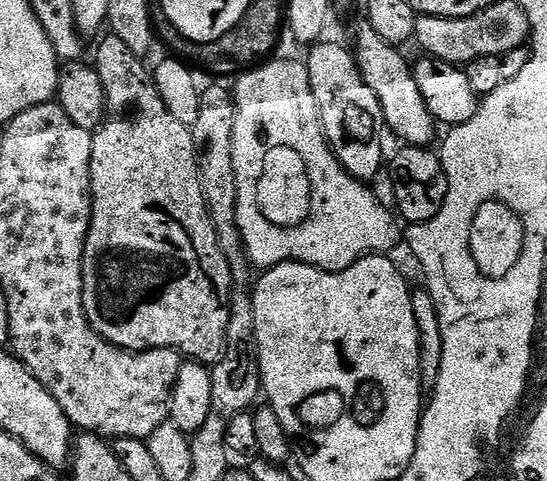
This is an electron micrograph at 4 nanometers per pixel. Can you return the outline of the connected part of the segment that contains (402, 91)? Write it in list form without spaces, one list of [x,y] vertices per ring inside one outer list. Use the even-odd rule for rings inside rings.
[[[367,22],[362,23],[362,28],[357,32],[357,68],[363,74],[367,86],[375,94],[375,98],[381,107],[381,119],[384,127],[389,128],[401,139],[402,145],[411,148],[429,148],[432,145],[433,135],[439,131],[433,116],[427,110],[427,104],[423,102],[423,96],[419,94],[419,86],[413,77],[413,69],[410,61],[401,57],[402,49],[387,43]]]

